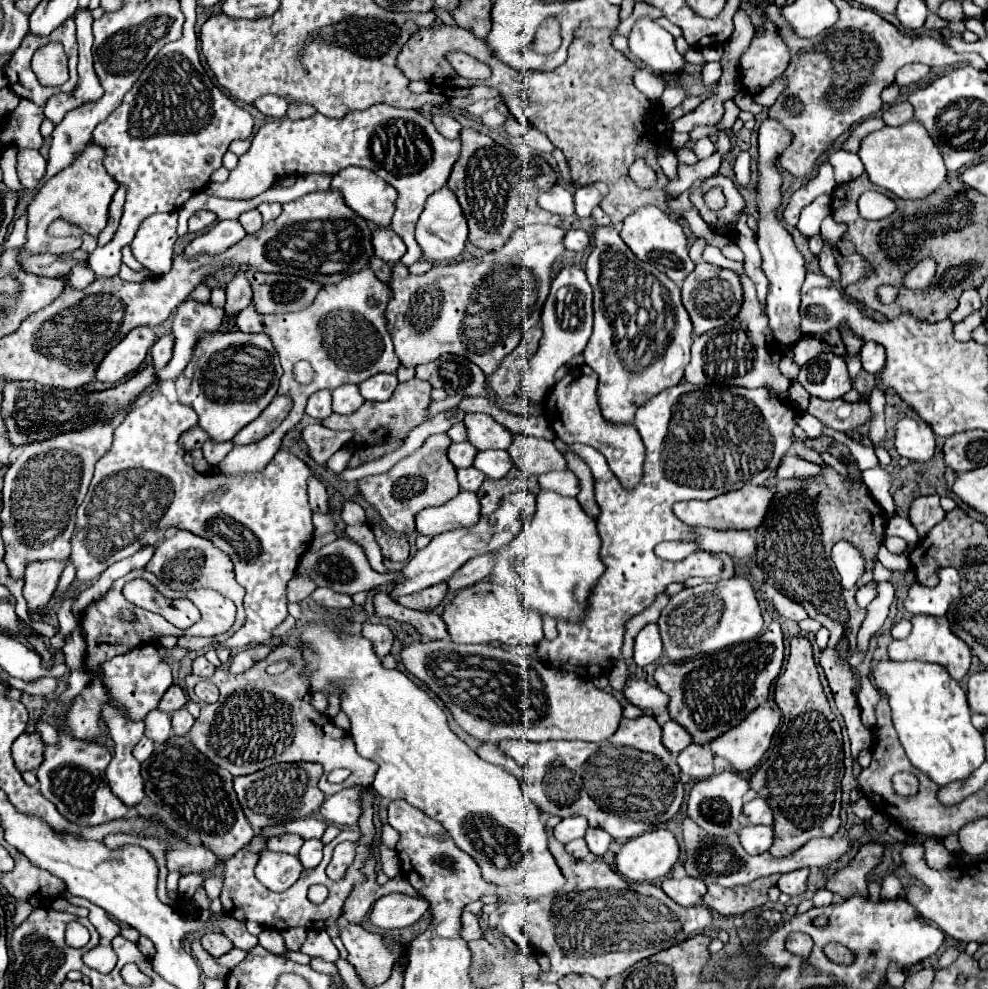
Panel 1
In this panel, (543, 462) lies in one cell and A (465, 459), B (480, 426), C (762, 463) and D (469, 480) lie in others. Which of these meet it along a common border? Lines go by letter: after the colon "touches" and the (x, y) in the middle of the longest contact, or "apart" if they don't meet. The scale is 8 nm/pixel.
A: apart
B: touches (512, 442)
C: touches (558, 449)
D: apart

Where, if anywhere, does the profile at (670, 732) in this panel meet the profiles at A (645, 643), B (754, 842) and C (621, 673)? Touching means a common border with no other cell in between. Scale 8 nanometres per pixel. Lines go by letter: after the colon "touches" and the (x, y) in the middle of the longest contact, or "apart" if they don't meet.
A: apart
B: apart
C: apart

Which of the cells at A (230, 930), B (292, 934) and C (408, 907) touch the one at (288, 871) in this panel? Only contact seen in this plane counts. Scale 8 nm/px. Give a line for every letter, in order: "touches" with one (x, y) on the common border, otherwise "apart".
A: apart
B: apart
C: apart

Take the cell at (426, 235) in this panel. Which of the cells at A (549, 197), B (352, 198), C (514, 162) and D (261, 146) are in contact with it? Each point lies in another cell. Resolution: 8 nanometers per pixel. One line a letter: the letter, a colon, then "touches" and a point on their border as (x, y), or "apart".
A: apart
B: apart
C: touches (461, 209)
D: touches (418, 219)

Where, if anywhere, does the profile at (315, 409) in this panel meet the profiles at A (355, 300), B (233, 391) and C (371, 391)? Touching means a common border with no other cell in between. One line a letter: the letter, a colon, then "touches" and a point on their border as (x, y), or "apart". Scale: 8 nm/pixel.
A: touches (314, 393)
B: apart
C: apart

